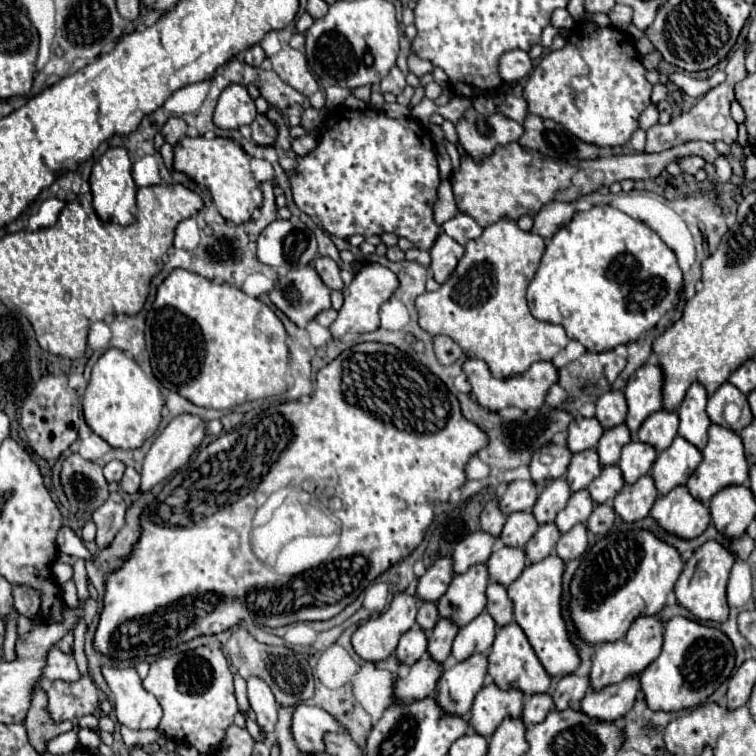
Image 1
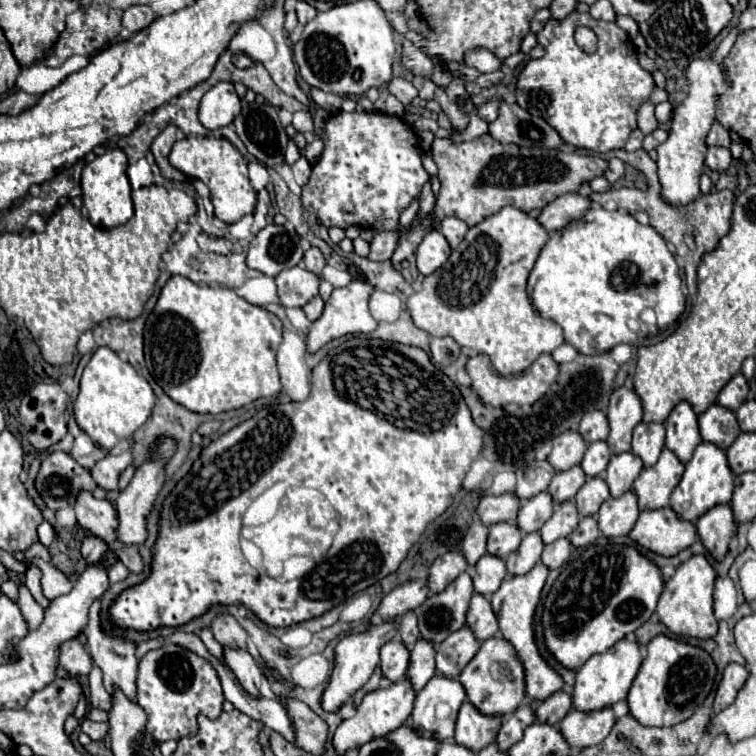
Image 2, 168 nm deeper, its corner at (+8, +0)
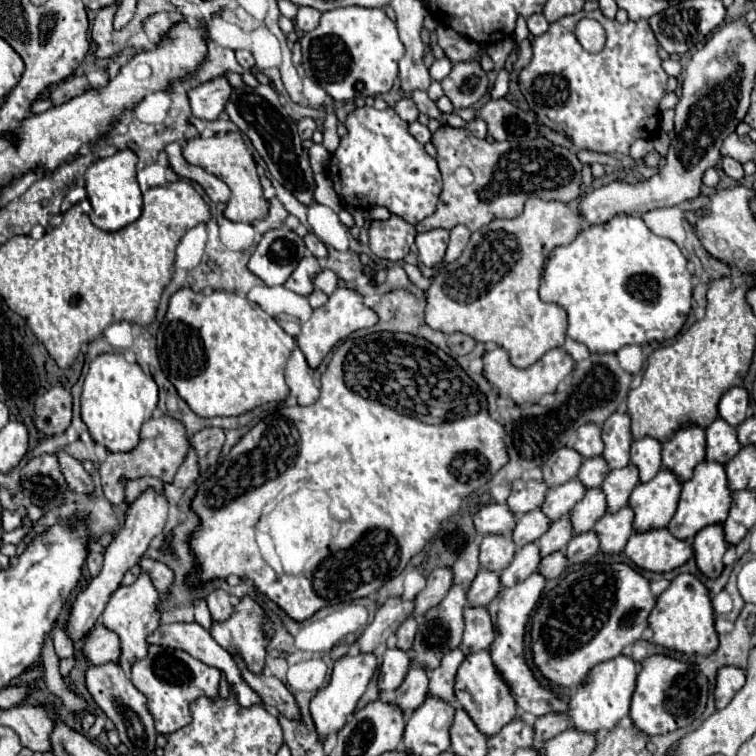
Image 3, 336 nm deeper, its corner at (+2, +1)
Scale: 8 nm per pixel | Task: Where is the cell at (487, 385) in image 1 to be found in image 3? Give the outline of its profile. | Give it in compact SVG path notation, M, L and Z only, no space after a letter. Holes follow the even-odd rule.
M494 347L490 351L484 353L484 377L488 379L488 383L502 395L502 397L508 397L512 399L516 405L524 405L524 403L538 403L544 395L548 393L554 393L558 383L562 383L572 367L574 367L574 361L572 357L562 349L562 347L556 347L556 349L550 349L546 355L542 355L532 367L528 369L516 369L510 359L508 359L508 353L502 349L502 347Z

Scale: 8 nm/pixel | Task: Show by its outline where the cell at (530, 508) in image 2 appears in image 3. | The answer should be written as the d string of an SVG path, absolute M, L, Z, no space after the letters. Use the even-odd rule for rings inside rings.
M538 507L538 509L532 509L530 513L524 513L522 517L518 517L518 523L516 523L512 537L514 537L516 545L522 547L526 543L538 541L546 533L548 527L550 527L550 519Z

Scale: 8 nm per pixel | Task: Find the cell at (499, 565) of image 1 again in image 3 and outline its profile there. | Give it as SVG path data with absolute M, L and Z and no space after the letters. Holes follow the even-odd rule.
M480 569L476 579L470 585L468 591L468 601L470 605L478 605L478 607L488 607L490 601L502 591L502 581L500 581L500 573L494 573L492 569Z

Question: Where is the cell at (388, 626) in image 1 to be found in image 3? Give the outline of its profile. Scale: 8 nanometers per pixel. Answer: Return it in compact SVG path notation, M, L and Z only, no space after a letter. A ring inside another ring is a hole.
M362 653L362 655L342 655L332 671L332 679L326 687L322 687L310 701L310 713L316 723L316 731L326 739L330 733L336 733L342 729L348 721L348 717L354 713L356 703L364 695L370 679L374 677L378 667L378 659L374 653Z

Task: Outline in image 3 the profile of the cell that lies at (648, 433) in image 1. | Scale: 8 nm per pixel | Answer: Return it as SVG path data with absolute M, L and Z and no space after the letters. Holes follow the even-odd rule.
M642 437L632 443L630 463L640 469L640 481L650 481L662 465L662 443L654 437Z

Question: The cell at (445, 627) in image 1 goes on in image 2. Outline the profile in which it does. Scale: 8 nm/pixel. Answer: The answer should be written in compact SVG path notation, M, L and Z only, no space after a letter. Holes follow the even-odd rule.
M418 640L414 650L410 652L410 666L406 672L406 678L410 680L412 688L418 692L426 686L426 682L436 674L436 662L434 662L434 646L430 642Z

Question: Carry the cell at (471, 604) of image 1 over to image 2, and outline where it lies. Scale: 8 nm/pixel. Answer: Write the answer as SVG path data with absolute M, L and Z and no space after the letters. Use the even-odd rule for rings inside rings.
M464 572L450 582L444 592L428 596L426 602L414 610L422 640L440 644L448 634L460 630L464 626L464 614L468 612L472 594L472 578L468 572Z

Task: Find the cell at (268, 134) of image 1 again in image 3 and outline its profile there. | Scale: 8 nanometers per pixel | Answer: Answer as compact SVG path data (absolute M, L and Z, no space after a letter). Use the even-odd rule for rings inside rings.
M260 85L256 89L252 89L252 87L234 89L232 97L226 105L226 113L228 113L230 121L242 133L246 133L250 137L258 155L266 161L272 177L276 181L280 181L304 205L312 203L314 201L314 197L312 197L312 187L314 187L312 169L310 169L308 157L304 155L304 149L300 145L300 135L296 131L296 123L286 113L286 109L280 105L278 93L270 85Z

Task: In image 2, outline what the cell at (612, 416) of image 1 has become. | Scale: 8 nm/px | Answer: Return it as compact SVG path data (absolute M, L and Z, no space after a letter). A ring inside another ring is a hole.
M600 410L588 412L582 418L578 432L586 440L586 444L592 444L592 442L598 442L598 440L606 440L608 438L608 418L606 418L606 414L600 412Z

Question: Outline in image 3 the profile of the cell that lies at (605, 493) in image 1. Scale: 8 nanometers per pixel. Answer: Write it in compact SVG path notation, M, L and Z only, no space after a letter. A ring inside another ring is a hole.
M588 489L584 499L576 503L576 507L572 509L572 525L576 533L584 533L590 531L594 527L594 523L606 513L606 495L602 493L602 489Z

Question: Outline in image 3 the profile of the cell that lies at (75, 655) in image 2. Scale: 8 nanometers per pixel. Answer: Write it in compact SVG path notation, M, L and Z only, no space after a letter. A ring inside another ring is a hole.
M96 625L86 637L82 653L88 663L92 665L106 665L114 663L120 657L120 641L118 635L108 631L104 625Z

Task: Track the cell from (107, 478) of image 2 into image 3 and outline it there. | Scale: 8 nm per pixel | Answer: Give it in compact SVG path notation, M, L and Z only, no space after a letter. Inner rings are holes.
M158 417L150 419L142 425L140 441L132 451L126 453L108 453L106 461L100 465L100 477L102 477L102 489L110 503L120 505L124 501L124 487L122 479L134 479L134 477L156 477L160 481L172 481L180 463L184 461L188 451L188 439L186 431L180 421L172 417Z

